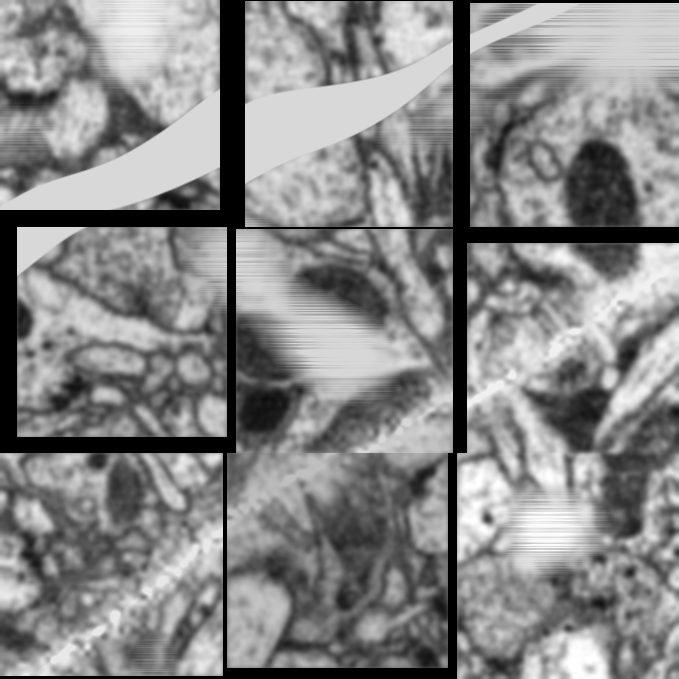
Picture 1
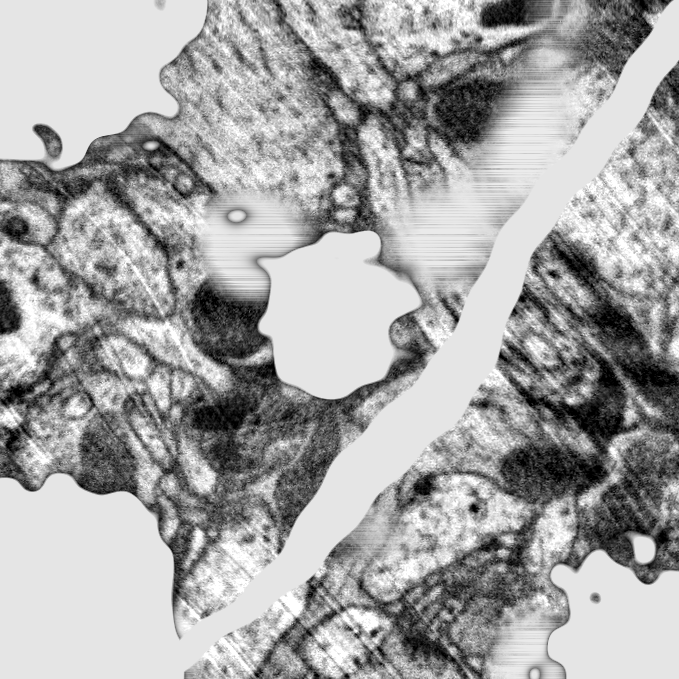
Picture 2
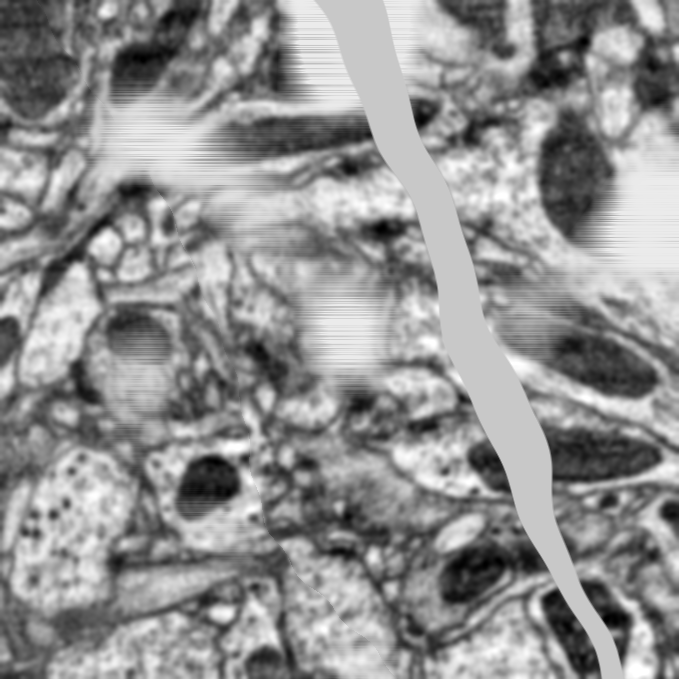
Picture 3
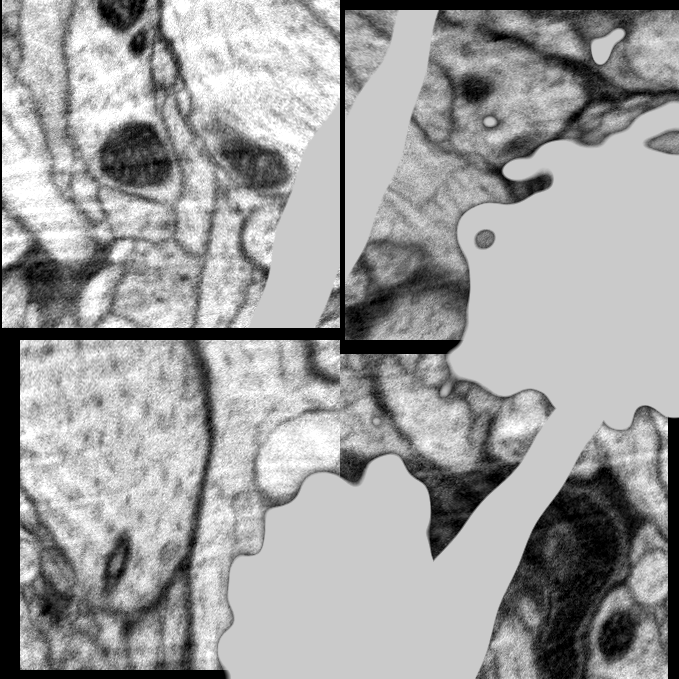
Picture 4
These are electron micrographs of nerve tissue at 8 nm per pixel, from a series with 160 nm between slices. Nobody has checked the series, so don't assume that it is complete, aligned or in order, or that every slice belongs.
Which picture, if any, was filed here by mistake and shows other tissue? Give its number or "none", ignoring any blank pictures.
4

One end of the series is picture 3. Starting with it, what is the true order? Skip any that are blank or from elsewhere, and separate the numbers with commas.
3, 1, 2

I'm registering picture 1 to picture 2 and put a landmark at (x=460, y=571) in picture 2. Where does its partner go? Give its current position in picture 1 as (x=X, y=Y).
(x=478, y=563)

